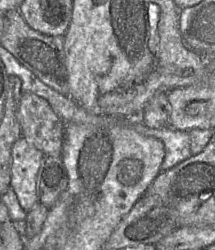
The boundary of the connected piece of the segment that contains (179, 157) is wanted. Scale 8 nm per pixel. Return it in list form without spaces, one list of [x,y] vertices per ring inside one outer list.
[[[124,118],[125,122],[132,122],[132,127],[144,136],[151,136],[163,142],[165,156],[161,164],[161,171],[169,170],[175,165],[192,156],[190,137],[187,131],[180,131],[166,126],[160,129],[146,127],[140,118]]]

